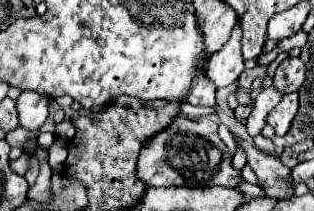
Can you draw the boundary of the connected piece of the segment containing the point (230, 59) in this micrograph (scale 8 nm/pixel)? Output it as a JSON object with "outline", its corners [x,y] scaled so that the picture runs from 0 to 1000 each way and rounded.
{"outline":[[[752,114],[732,199],[720,199],[720,218],[694,237],[694,256],[669,265],[656,360],[688,417],[707,417],[745,398],[771,341],[777,341],[777,284],[764,246],[764,142]]]}

